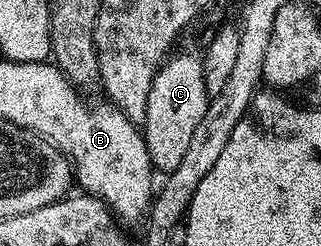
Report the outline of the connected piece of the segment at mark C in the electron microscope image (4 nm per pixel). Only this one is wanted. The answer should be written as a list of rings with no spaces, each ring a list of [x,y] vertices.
[[[172,53],[155,73],[153,84],[149,88],[145,120],[141,124],[152,167],[156,171],[163,170],[162,172],[173,171],[177,164],[181,164],[181,159],[189,148],[189,139],[201,121],[201,116],[205,116],[205,108],[209,101],[202,57],[198,53],[174,54]]]

